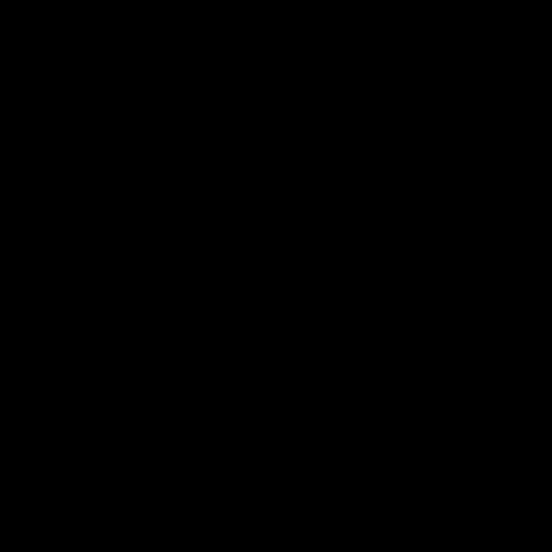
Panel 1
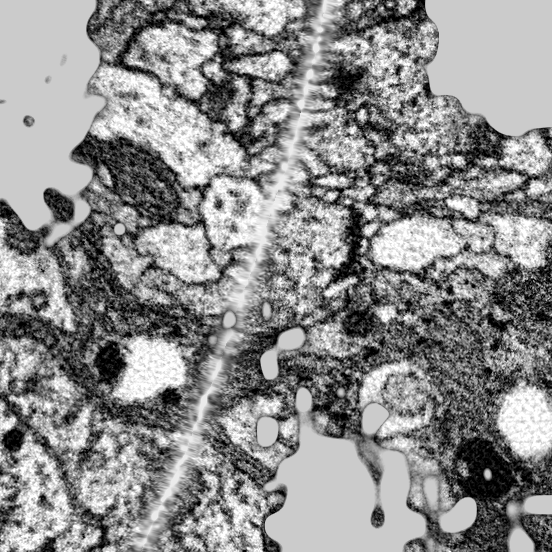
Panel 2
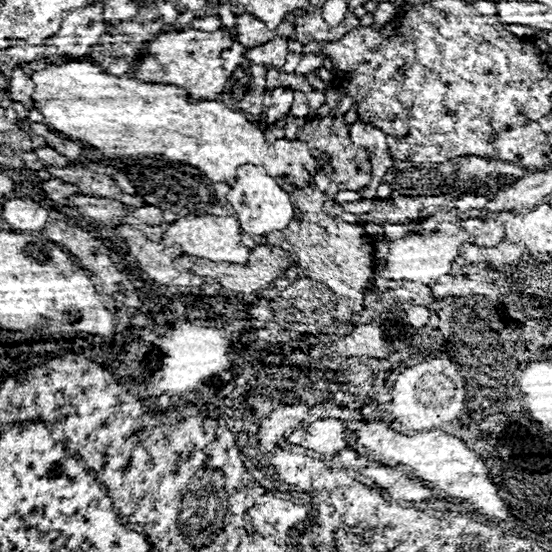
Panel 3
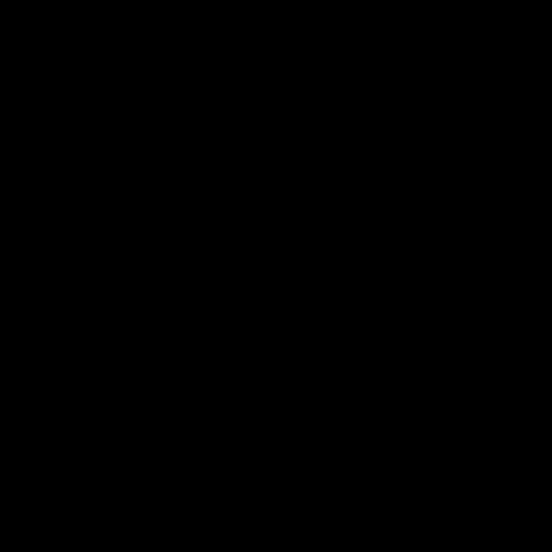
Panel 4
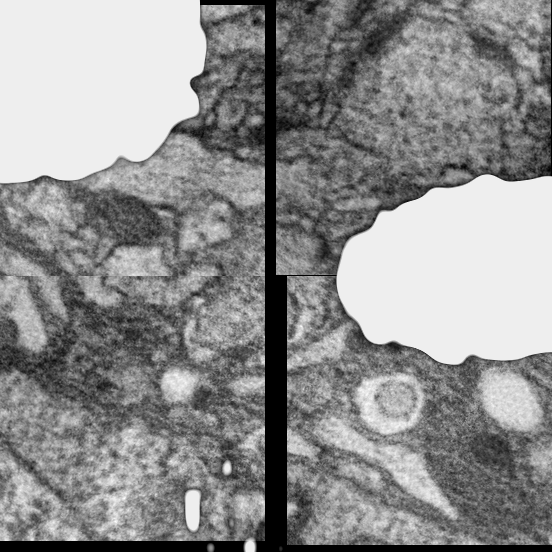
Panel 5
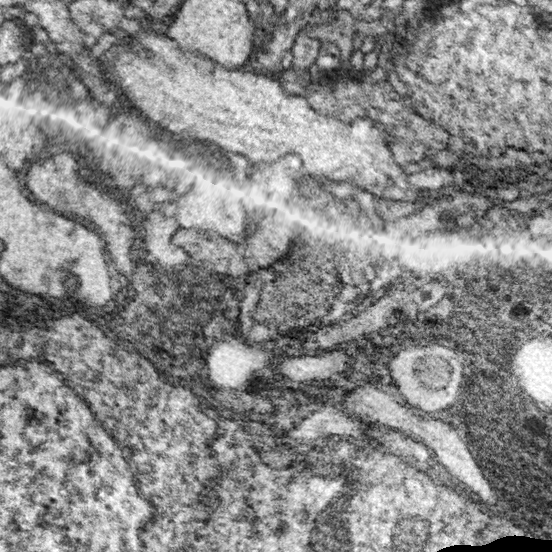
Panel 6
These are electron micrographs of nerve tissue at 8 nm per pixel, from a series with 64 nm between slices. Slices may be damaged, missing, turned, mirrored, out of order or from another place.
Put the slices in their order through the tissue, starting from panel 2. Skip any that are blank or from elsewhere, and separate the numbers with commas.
2, 3, 5, 6

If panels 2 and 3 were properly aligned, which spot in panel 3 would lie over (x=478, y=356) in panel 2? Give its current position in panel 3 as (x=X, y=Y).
(x=501, y=350)

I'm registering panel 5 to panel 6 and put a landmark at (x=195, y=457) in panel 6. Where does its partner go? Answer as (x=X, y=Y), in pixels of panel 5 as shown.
(x=149, y=478)

